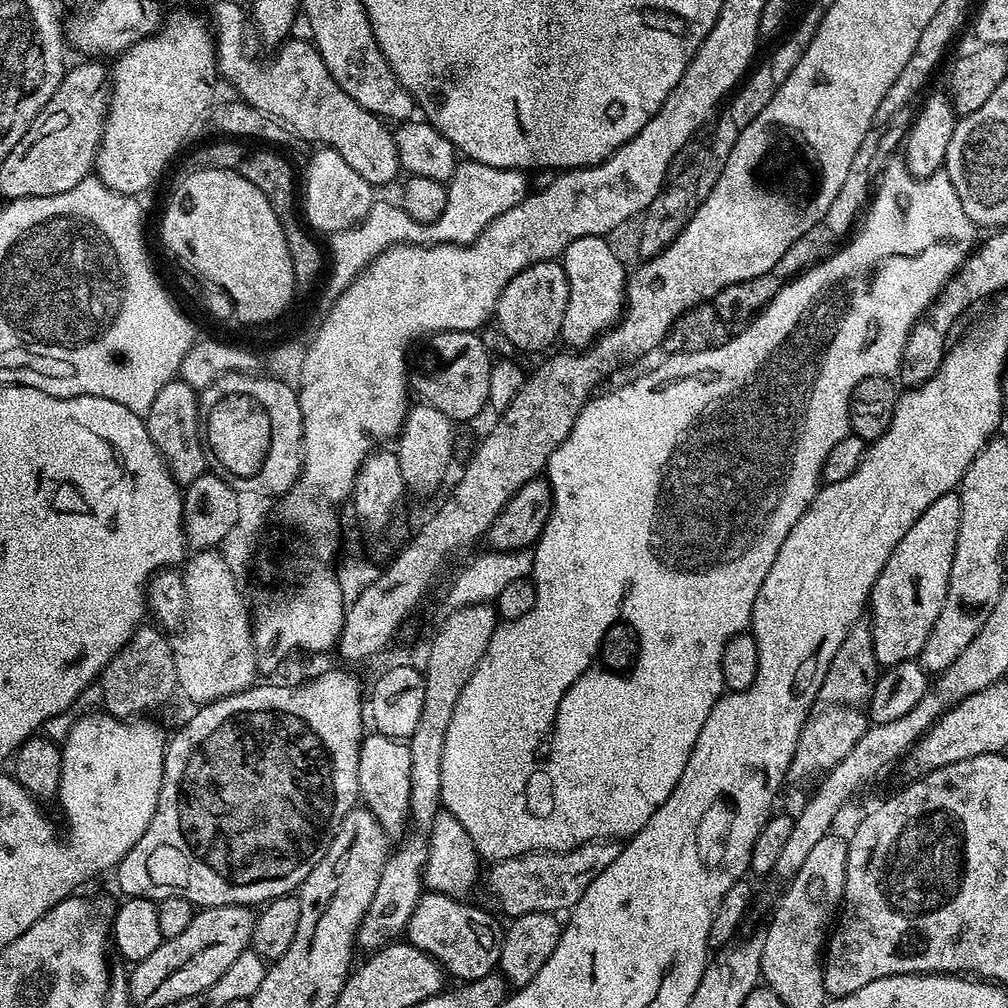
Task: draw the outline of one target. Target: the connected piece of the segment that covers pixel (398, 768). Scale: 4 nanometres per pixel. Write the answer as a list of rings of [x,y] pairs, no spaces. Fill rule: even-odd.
[[[379,734],[365,735],[358,758],[358,786],[363,807],[374,814],[384,833],[390,838],[403,837],[404,823],[407,825],[410,820],[410,750],[407,743]]]

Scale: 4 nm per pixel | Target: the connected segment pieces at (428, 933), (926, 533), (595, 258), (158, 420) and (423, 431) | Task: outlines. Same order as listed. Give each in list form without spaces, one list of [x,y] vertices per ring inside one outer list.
[[[425,891],[418,898],[418,906],[414,906],[414,912],[410,914],[406,940],[434,958],[449,977],[457,976],[457,981],[471,982],[497,971],[502,924],[491,911],[464,903],[468,902],[441,892]]]
[[[955,491],[942,494],[942,498],[938,498],[934,506],[906,530],[906,538],[902,538],[899,547],[902,554],[891,556],[882,574],[878,574],[870,597],[870,623],[877,665],[891,666],[916,660],[922,646],[926,646],[926,638],[930,638],[930,630],[934,622],[938,622],[946,602],[959,521],[959,495]]]
[[[602,236],[578,238],[566,246],[562,257],[564,273],[568,279],[568,301],[566,314],[562,318],[560,336],[567,347],[583,350],[600,335],[607,332],[621,319],[626,307],[624,290],[626,287],[626,265],[610,250],[607,239]]]
[[[179,378],[166,382],[166,386],[158,390],[154,406],[150,406],[146,423],[154,446],[168,463],[170,474],[177,484],[187,486],[206,472],[206,449],[202,443],[202,417],[197,389]]]
[[[423,402],[413,403],[404,416],[404,424],[394,444],[398,466],[402,466],[402,478],[409,493],[417,492],[428,496],[440,488],[440,483],[448,476],[448,467],[452,464],[452,451],[456,448],[454,421],[446,418],[442,410]]]

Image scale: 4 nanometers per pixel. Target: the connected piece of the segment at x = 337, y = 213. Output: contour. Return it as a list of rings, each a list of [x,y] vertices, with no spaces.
[[[321,147],[320,152],[316,152],[308,160],[308,169],[305,170],[304,176],[302,172],[302,216],[306,221],[309,229],[317,228],[320,232],[331,234],[341,232],[347,228],[353,228],[361,220],[366,218],[366,214],[370,210],[370,206],[374,202],[373,185],[366,182],[366,178],[362,178],[362,174],[358,174],[358,170],[353,170],[346,163],[346,158],[342,158],[342,154],[338,154],[332,148]]]

